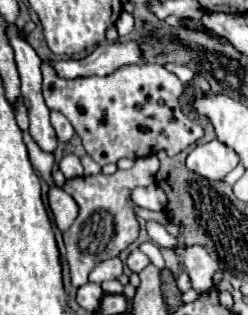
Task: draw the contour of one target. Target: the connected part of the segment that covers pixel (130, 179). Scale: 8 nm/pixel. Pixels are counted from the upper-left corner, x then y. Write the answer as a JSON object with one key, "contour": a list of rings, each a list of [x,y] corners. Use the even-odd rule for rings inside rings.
{"contour":[[[154,154],[136,160],[134,168],[130,170],[116,170],[114,174],[96,174],[96,176],[78,176],[68,180],[62,190],[68,192],[80,212],[74,224],[62,234],[66,246],[66,262],[70,268],[70,282],[72,286],[82,286],[88,282],[88,272],[94,264],[118,256],[126,246],[130,246],[138,238],[138,220],[136,214],[128,208],[126,200],[128,194],[142,184],[152,184],[154,174],[158,170],[158,158]]]}

